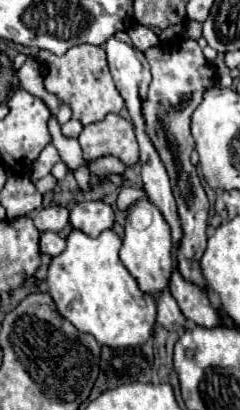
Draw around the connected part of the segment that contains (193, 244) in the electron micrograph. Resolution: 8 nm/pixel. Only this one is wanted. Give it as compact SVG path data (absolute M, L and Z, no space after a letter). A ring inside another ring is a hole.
M191 38L151 46L145 50L145 58L149 60L151 74L153 74L147 96L143 100L145 128L147 128L147 136L151 136L151 142L155 144L155 150L159 152L159 158L163 160L163 166L169 174L179 216L183 222L183 240L179 250L175 252L177 268L189 282L205 288L207 284L203 280L203 272L199 272L199 256L203 256L207 246L209 200L197 176L197 170L191 164L191 152L195 148L195 142L189 132L189 118L193 110L199 106L203 92L209 88L209 72L211 72L211 84L215 82L215 70L213 70L213 64L205 60L199 44Z

